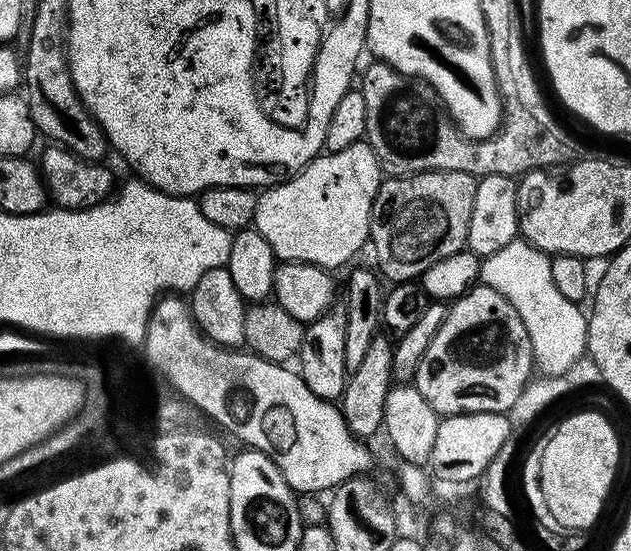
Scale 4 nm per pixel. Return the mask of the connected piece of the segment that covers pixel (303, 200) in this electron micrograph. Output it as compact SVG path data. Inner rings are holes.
M366 141L353 144L341 152L323 152L304 170L277 186L266 187L259 194L253 228L269 240L276 259L284 262L308 262L314 266L343 266L362 246L366 247L371 232L371 209L379 191L381 167L373 148Z

